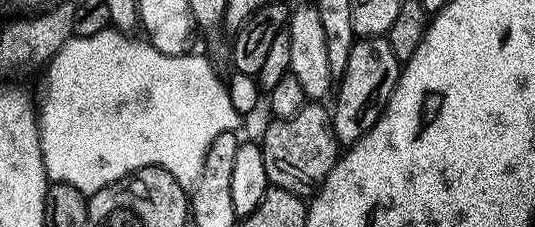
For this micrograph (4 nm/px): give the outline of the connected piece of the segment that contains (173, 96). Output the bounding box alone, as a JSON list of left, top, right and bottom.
[39,28,243,196]

